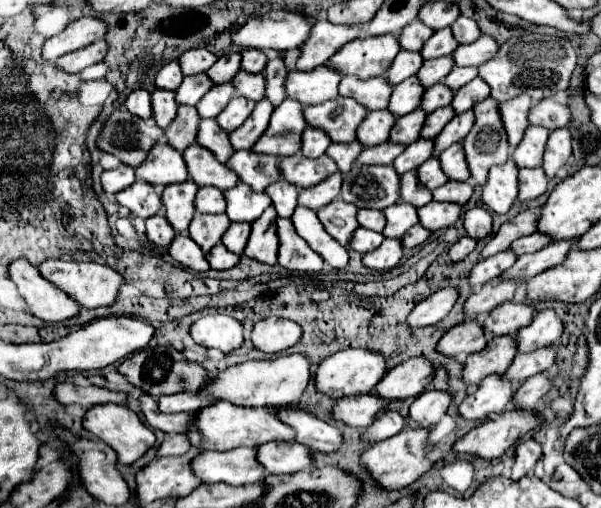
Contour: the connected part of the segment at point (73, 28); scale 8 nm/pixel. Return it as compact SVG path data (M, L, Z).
M82 17L72 21L58 35L46 39L42 45L42 57L54 63L58 57L88 47L100 39L104 39L104 23L98 21L96 17Z

